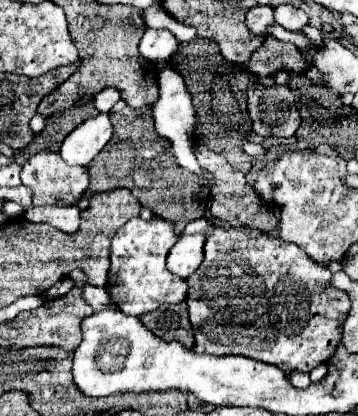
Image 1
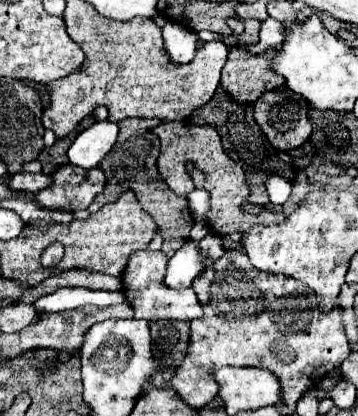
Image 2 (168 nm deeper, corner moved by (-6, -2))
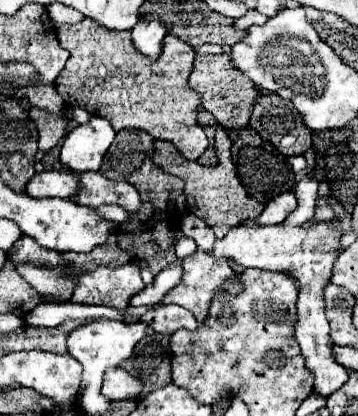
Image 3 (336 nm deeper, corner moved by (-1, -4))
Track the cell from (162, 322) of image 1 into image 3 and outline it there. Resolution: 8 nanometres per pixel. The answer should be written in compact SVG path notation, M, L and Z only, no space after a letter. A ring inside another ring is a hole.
M149 329L147 337L135 345L133 355L125 359L121 367L143 383L143 391L139 393L139 397L145 397L171 383L169 363L171 363L169 337Z

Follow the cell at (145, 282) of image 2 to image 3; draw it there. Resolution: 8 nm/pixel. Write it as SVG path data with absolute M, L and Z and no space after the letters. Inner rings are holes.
M163 305L163 307L149 307L149 311L141 317L153 331L161 333L161 335L171 335L179 329L187 329L193 331L197 329L197 321L195 317L179 307L179 305Z

